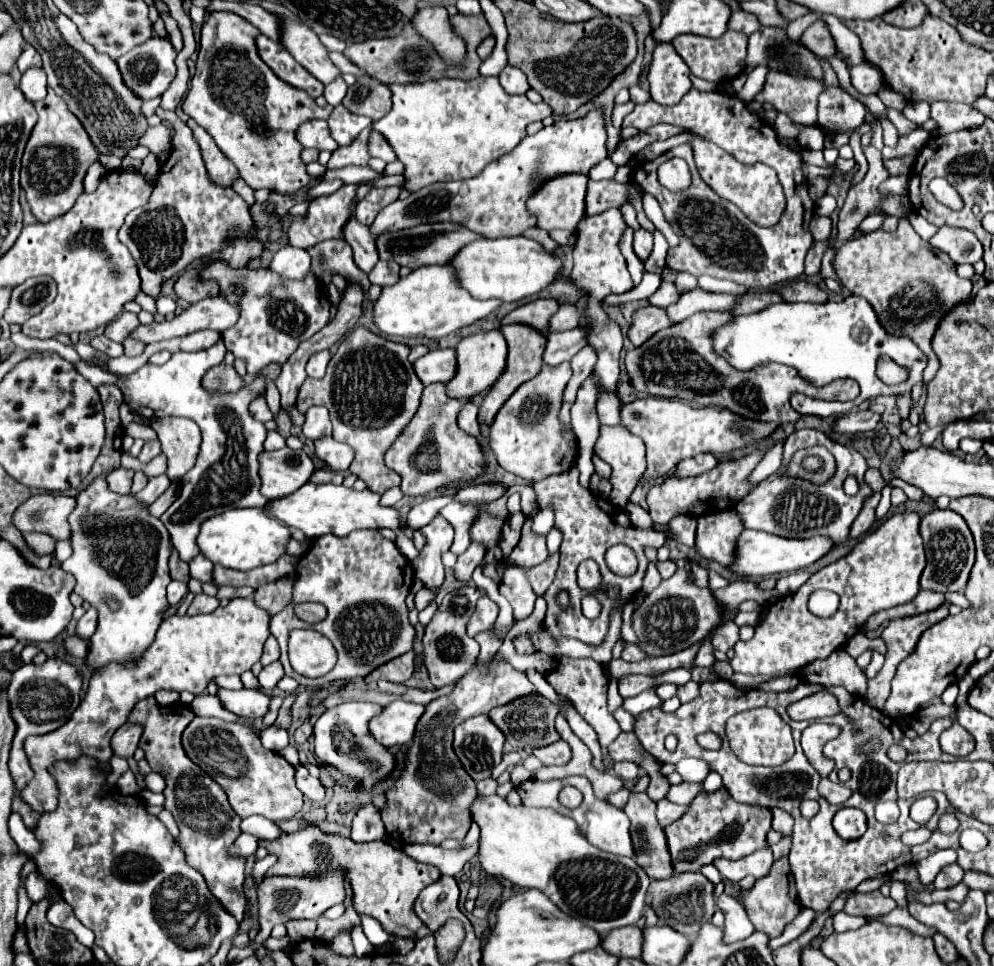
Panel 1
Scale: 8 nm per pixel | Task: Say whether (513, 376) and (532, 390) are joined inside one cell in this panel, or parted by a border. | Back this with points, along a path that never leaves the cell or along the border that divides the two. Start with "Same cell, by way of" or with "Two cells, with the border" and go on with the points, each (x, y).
Two cells, with the border (487, 427), (492, 423), (494, 416), (504, 405), (504, 402), (524, 382), (535, 378), (540, 373), (543, 365)

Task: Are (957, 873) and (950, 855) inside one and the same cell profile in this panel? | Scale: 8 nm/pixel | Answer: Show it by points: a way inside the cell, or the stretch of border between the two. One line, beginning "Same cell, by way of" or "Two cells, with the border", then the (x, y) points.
Two cells, with the border (932, 888), (935, 877), (942, 871), (942, 868), (945, 868), (950, 864), (957, 863)

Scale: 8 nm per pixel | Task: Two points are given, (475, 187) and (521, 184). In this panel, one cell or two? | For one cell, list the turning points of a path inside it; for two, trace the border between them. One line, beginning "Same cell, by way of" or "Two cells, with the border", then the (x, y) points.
Same cell, by way of (498, 183)

